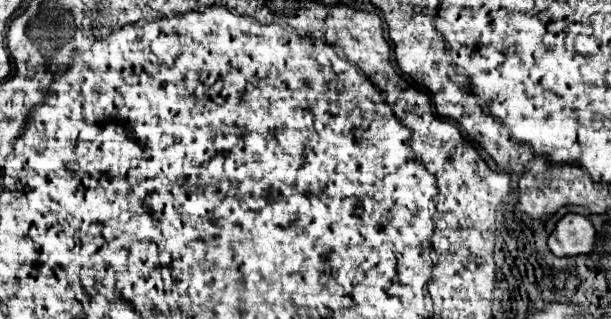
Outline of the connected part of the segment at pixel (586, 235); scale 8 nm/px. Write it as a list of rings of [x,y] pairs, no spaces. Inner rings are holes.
[[[567,214],[549,236],[549,248],[555,256],[585,256],[595,252],[595,228],[581,214]]]

